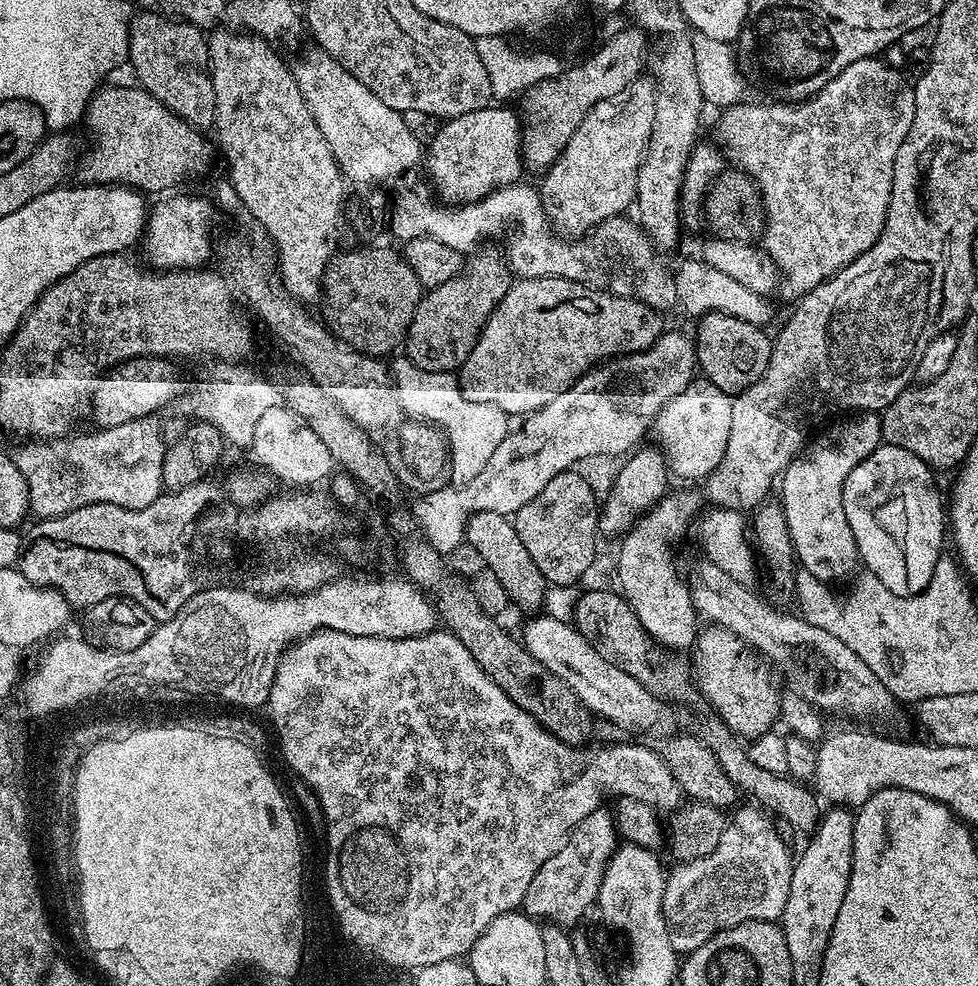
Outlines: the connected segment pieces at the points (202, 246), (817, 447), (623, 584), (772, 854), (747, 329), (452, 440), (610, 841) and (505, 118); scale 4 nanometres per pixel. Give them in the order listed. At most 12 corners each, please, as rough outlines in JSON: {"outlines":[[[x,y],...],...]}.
{"outlines":[[[151,205],[142,237],[156,270],[204,268],[213,205]],[[880,413],[830,425],[779,477],[799,567],[857,571],[842,490],[882,443]],[[669,494],[623,533],[618,591],[651,640],[691,649],[698,613],[671,540],[692,504]],[[737,807],[706,858],[667,873],[676,953],[779,921],[793,853]],[[707,312],[695,324],[703,379],[745,392],[772,340],[761,325]],[[391,361],[408,416],[443,430],[449,481],[482,474],[508,414],[470,402],[453,373]],[[601,806],[546,858],[524,915],[575,929],[596,904],[618,833]],[[508,106],[445,119],[428,176],[457,201],[521,179]]]}

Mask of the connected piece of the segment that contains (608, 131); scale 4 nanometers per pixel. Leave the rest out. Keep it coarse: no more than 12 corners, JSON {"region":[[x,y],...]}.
{"region":[[656,85],[598,102],[543,173],[552,231],[633,207]]}

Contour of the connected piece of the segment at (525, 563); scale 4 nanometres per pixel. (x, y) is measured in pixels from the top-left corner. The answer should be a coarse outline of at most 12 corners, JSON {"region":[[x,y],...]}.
{"region":[[475,512],[466,542],[515,607],[539,609],[544,575],[509,517]]}

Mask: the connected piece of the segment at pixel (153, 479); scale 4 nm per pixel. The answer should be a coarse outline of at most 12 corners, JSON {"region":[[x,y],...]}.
{"region":[[156,416],[24,445],[42,521],[165,491]]}

